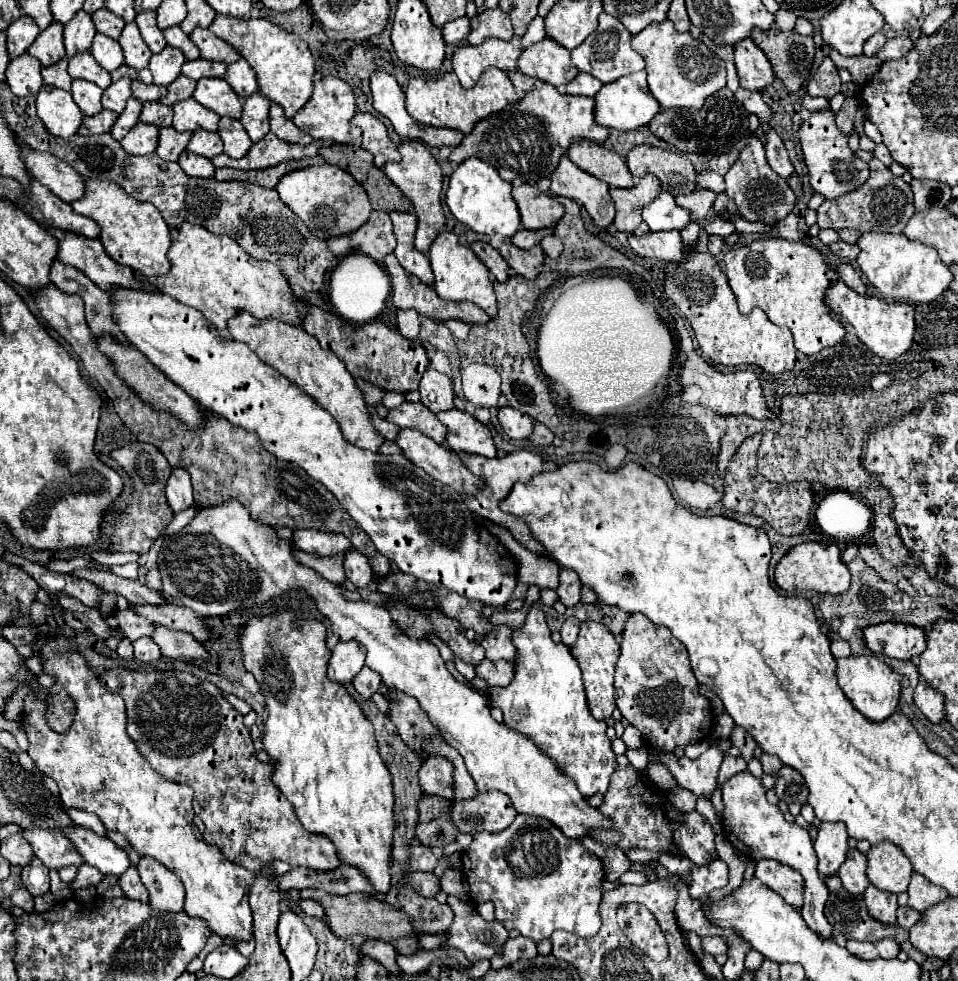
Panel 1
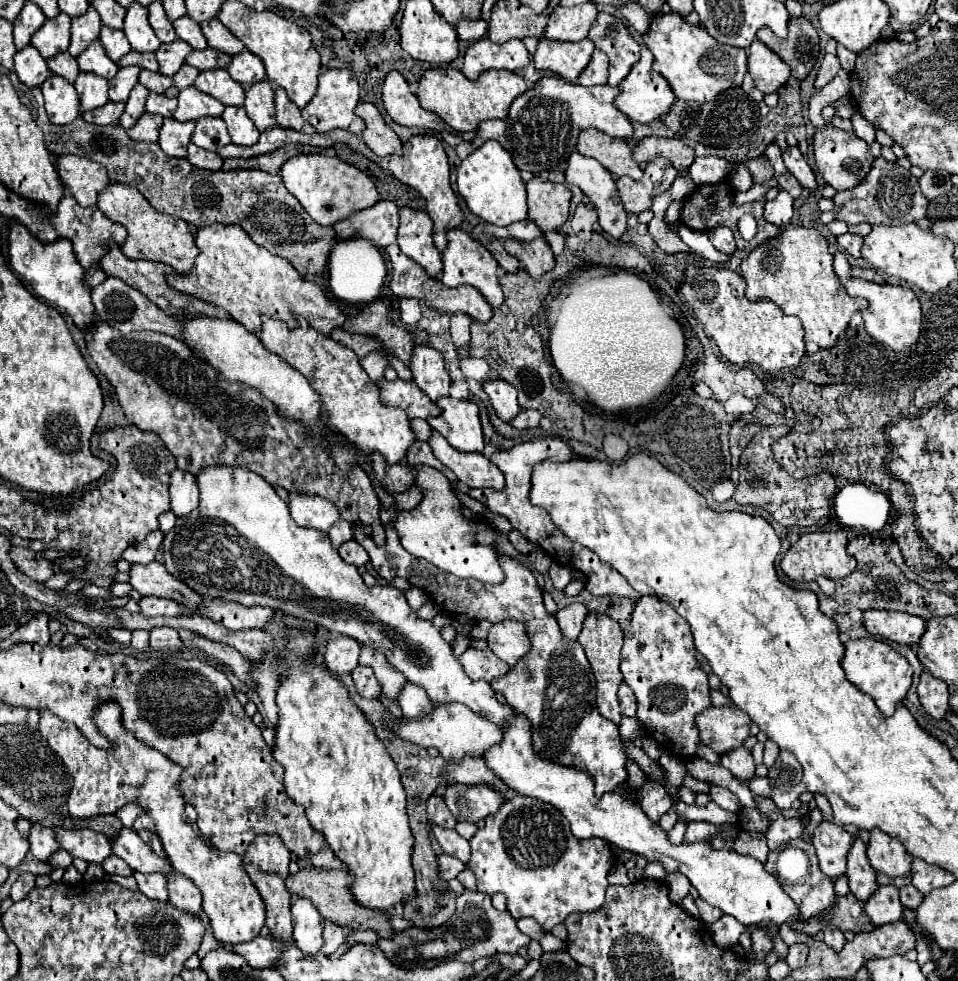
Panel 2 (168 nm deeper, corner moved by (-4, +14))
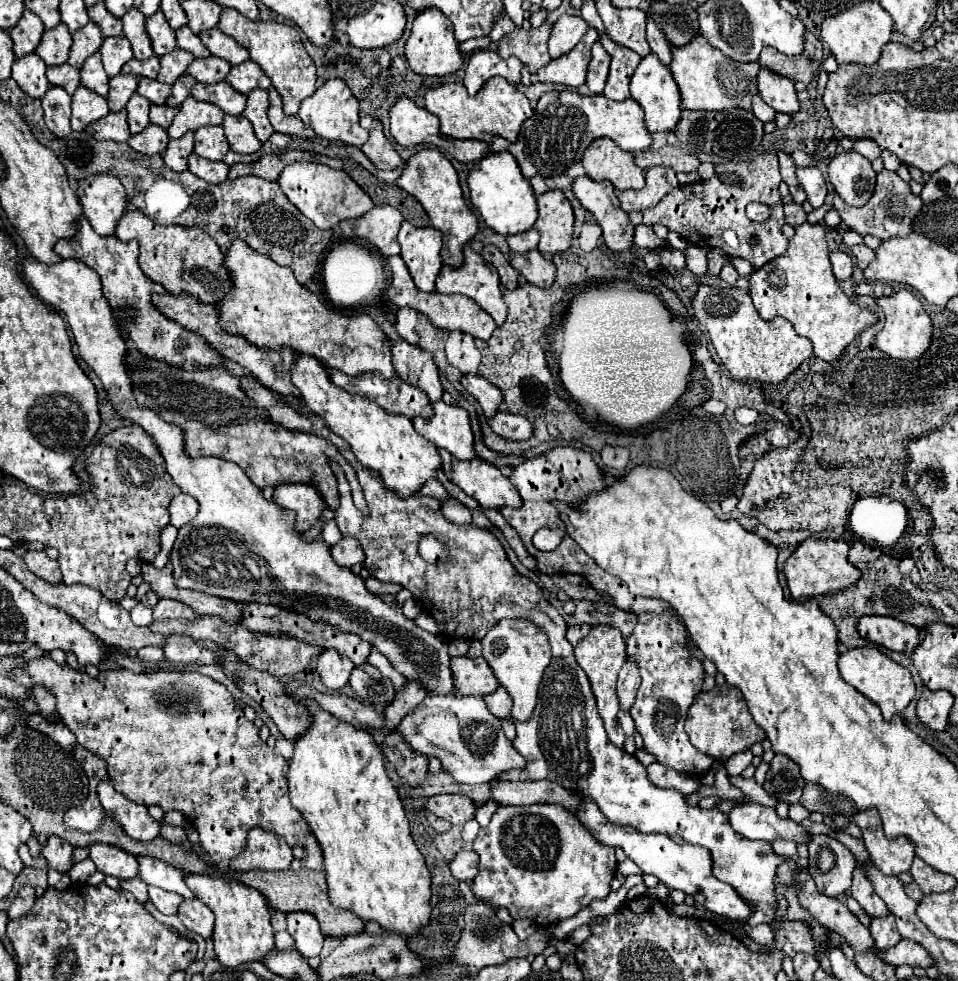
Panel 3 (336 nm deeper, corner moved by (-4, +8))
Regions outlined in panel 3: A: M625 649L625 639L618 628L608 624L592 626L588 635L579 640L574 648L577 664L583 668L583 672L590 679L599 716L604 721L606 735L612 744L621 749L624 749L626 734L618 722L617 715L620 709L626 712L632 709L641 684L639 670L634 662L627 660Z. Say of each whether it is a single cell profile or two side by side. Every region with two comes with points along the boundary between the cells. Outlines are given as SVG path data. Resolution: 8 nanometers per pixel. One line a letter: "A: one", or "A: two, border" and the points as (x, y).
A: two, border (626, 658), (619, 669), (615, 684), (616, 699), (620, 708)

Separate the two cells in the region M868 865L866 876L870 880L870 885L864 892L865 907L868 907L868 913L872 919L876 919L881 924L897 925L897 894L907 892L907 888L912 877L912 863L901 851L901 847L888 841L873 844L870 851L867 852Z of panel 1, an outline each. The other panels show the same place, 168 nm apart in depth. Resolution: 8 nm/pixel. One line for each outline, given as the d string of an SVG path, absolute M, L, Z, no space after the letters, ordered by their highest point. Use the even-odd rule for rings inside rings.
M883 841L873 844L866 856L866 876L871 884L893 894L907 892L913 869L901 847Z
M874 884L868 885L864 892L865 907L872 919L876 919L881 924L897 925L897 894L885 892Z

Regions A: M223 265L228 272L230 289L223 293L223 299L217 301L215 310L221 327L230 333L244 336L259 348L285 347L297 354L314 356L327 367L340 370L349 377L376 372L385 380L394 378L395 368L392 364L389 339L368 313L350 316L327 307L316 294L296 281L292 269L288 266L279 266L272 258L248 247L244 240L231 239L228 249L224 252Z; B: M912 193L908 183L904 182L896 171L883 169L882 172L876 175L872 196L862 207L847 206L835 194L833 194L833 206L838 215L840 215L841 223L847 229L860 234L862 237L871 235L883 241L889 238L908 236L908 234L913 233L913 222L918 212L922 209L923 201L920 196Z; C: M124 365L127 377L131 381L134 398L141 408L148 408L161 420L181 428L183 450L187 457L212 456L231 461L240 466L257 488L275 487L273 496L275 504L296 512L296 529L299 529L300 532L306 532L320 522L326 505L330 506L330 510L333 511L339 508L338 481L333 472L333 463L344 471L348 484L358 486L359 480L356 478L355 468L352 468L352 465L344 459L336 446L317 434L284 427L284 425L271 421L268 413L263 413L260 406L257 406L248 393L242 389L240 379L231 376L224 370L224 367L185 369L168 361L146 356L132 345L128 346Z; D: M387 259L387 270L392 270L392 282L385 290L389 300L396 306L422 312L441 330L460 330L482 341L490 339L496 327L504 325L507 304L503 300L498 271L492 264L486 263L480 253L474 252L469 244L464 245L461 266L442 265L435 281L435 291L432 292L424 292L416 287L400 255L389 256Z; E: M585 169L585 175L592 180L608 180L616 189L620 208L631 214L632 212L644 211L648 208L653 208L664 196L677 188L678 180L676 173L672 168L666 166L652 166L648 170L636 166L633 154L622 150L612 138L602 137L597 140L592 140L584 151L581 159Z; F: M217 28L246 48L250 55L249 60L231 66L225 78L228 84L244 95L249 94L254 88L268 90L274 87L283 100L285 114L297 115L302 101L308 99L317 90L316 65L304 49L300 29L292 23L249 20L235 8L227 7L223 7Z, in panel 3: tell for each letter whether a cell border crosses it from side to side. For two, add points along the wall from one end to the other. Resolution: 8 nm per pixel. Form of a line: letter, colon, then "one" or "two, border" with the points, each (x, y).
A: one
B: one
C: two, border (274, 486), (278, 483), (310, 484), (327, 504)
D: two, border (435, 291), (466, 295), (475, 301), (497, 326)
E: two, border (645, 171), (644, 185), (640, 189), (628, 188), (618, 192)
F: two, border (250, 59), (259, 66), (273, 86)

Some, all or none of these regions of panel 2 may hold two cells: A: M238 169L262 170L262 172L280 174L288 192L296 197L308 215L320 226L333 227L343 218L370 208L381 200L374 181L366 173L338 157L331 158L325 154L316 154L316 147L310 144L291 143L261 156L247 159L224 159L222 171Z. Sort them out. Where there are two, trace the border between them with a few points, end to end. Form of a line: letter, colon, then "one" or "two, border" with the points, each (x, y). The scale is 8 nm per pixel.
A: two, border (315, 154), (300, 153), (290, 157), (279, 168), (279, 173)

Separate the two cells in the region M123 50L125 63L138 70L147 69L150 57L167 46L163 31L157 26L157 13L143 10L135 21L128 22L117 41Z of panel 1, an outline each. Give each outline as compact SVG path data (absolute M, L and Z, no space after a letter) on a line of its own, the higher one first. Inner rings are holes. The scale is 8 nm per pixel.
M143 10L137 13L135 23L148 48L157 54L167 46L163 31L157 26L157 13L154 10Z
M135 21L126 24L117 42L122 47L125 63L128 66L132 66L132 68L137 68L138 70L147 69L153 52L148 48L146 42L144 42Z

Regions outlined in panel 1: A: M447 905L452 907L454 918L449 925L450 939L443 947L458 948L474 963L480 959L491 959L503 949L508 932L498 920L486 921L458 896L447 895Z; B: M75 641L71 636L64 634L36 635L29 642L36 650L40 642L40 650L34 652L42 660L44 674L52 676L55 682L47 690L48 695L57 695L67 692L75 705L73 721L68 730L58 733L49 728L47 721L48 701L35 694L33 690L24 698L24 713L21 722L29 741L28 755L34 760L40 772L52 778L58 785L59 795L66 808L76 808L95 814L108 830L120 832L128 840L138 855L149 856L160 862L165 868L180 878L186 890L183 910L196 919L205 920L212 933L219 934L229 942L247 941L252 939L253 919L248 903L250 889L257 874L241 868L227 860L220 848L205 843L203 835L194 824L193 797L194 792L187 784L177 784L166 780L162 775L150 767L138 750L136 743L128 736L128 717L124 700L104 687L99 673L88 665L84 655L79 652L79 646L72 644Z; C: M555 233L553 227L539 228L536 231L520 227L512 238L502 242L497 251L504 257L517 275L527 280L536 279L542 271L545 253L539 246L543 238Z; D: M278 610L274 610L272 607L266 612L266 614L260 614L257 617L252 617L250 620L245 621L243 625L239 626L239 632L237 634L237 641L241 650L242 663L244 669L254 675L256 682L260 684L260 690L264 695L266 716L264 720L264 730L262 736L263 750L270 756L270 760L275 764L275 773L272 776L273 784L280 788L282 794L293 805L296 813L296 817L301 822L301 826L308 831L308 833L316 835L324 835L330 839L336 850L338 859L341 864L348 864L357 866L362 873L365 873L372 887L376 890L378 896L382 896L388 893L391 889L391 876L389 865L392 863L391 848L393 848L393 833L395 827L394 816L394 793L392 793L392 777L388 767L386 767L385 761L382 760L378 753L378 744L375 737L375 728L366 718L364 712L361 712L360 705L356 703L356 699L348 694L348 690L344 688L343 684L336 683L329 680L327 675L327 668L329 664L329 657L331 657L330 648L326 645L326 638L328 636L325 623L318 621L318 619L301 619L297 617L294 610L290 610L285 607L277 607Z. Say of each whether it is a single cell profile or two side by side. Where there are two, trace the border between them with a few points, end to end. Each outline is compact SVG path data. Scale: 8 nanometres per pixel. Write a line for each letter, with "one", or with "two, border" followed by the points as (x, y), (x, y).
A: one
B: one
C: two, border (508, 239), (522, 248), (529, 248), (534, 244), (538, 245)
D: one

